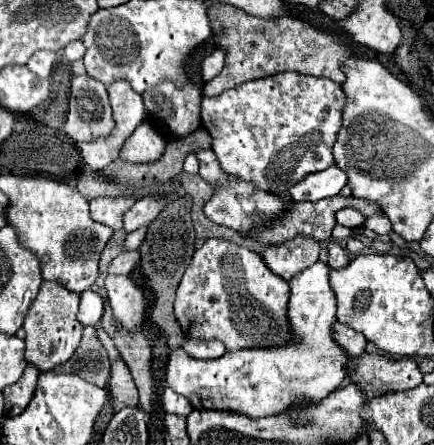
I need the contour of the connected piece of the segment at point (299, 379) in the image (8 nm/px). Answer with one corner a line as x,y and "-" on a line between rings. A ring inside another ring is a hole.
315,262
309,270
301,270
297,278
291,278
289,288
287,318
291,340
287,344
225,352
217,360
197,360
177,348
171,352
165,368
169,386
189,398
193,408
229,410
249,418
275,416
303,402
317,402
337,390
347,376
349,354
333,338
337,302
329,288
329,266

